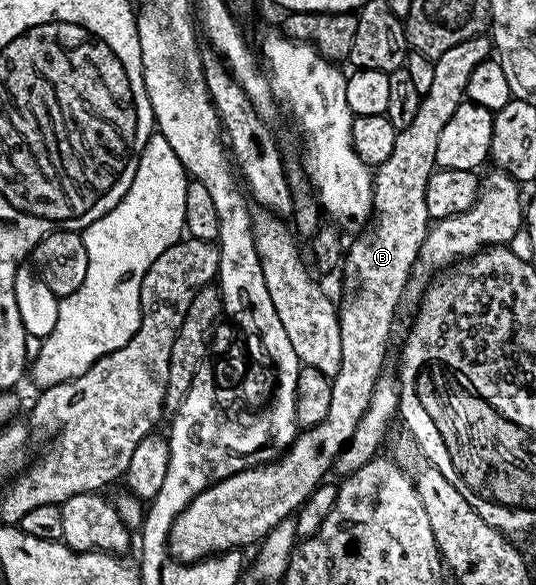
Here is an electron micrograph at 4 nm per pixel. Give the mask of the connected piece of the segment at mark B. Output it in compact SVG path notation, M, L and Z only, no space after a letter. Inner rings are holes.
M483 33L476 37L468 37L468 41L460 41L434 62L433 82L428 93L422 95L420 109L416 109L416 117L412 122L399 131L396 145L384 161L374 171L374 210L368 226L354 244L347 246L344 251L344 272L350 278L350 292L342 299L342 304L336 307L340 321L340 369L331 378L332 401L328 404L328 413L320 425L299 430L294 436L294 442L278 456L277 459L256 467L249 467L227 479L213 483L204 493L200 493L176 517L172 523L168 545L170 555L179 563L199 563L210 555L220 555L223 551L246 549L246 546L257 544L280 521L291 518L301 507L304 500L318 488L318 484L327 478L326 473L335 464L343 448L349 443L352 433L360 417L368 407L368 401L374 392L374 385L383 374L382 365L386 361L386 342L390 339L390 330L394 327L394 310L398 302L403 302L406 294L406 282L414 268L416 257L420 253L420 245L424 245L426 232L432 226L428 213L428 205L424 202L424 189L428 185L428 177L436 170L436 145L440 142L440 133L444 125L452 121L452 113L466 99L468 77L476 65L491 58L492 40L489 34Z

